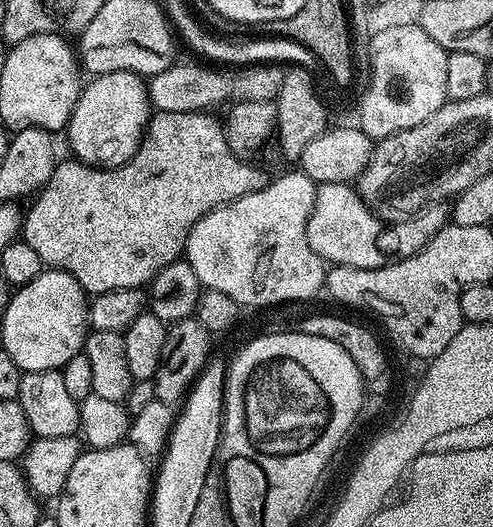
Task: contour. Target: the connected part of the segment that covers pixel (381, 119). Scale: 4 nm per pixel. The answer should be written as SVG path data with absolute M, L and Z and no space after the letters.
M403 24L401 27L384 29L383 32L372 35L373 64L371 71L376 78L373 90L365 101L364 123L369 138L380 140L389 138L392 134L403 132L407 128L415 128L423 124L447 101L447 60L449 54L419 25Z

